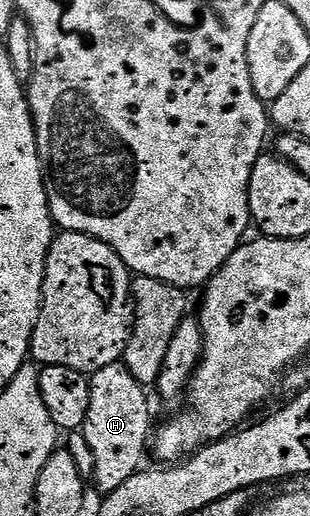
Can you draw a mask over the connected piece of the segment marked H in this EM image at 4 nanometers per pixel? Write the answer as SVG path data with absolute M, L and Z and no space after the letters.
M124 362L112 363L103 369L93 372L89 380L91 389L91 405L87 409L84 433L87 437L87 445L91 445L91 454L95 457L95 473L92 482L97 483L101 493L108 493L119 489L127 477L137 474L142 470L141 458L147 455L147 444L151 439L151 427L149 431L149 399L145 396L146 388L135 377L131 377Z

